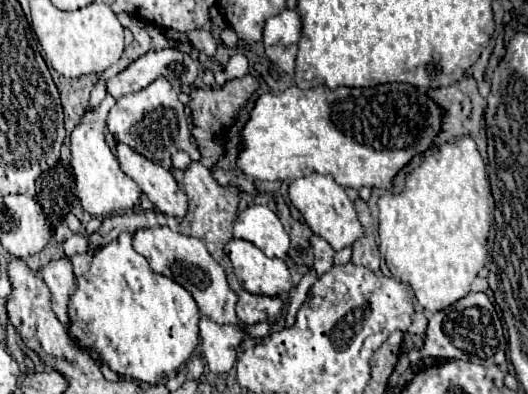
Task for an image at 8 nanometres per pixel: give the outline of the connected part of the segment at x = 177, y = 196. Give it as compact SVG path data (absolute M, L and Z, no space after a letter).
M115 141L113 155L117 155L125 175L129 175L141 187L141 191L149 197L151 203L155 203L157 209L173 217L183 217L187 213L187 195L179 189L167 169L133 151L127 143Z

